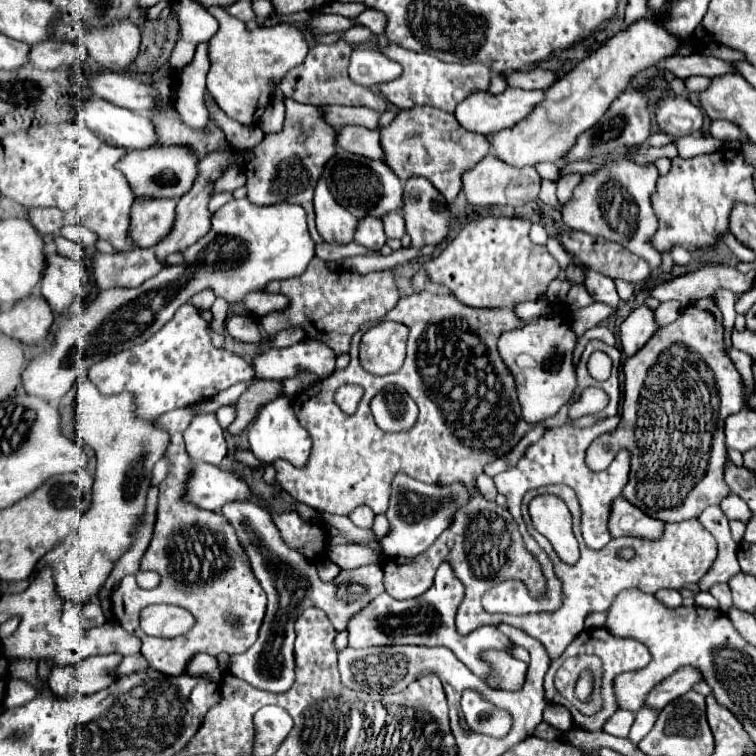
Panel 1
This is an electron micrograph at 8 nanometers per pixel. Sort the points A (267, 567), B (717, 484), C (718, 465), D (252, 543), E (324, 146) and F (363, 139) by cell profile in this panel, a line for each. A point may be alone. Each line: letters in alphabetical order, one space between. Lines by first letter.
A D
B C
E
F

